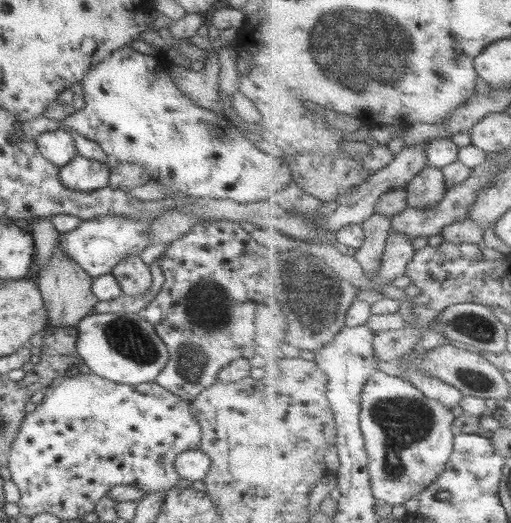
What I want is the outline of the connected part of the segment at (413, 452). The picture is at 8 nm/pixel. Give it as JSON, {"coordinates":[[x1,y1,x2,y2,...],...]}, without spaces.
{"coordinates":[[378,370,367,383,363,395,362,427,371,457,371,478,375,496,392,506,404,506,430,487,447,470,455,453,455,423,452,409,426,395,410,379]]}

